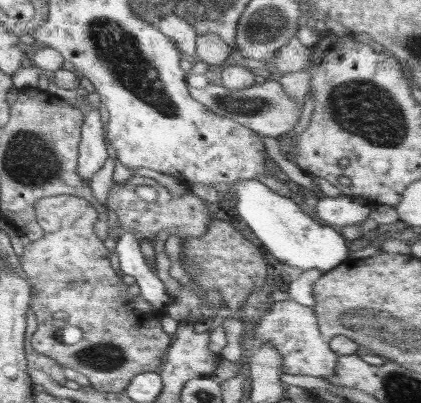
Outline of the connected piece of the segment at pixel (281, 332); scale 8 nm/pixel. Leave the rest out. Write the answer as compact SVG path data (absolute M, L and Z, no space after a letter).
M279 301L254 326L250 335L259 343L269 342L282 357L282 373L310 375L313 377L334 377L338 355L330 348L329 342L321 337L320 326L314 309L295 301Z

